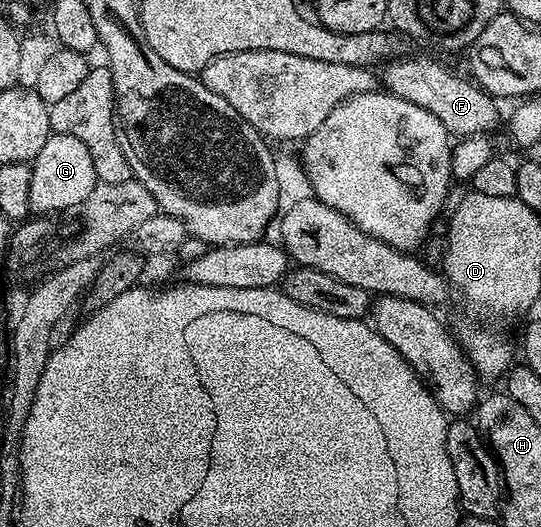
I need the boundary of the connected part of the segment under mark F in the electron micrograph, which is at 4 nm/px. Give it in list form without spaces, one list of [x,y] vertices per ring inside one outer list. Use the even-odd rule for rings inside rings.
[[[399,58],[388,61],[381,70],[381,82],[383,82],[388,91],[396,94],[401,100],[409,100],[413,104],[417,104],[417,108],[425,108],[425,112],[433,112],[433,116],[437,116],[437,120],[441,120],[441,124],[445,124],[448,134],[456,139],[465,139],[477,137],[479,135],[490,135],[490,130],[499,122],[499,106],[492,95],[479,87],[479,83],[468,78],[461,78],[454,74],[447,67],[442,66],[439,62],[433,62],[429,58]]]

